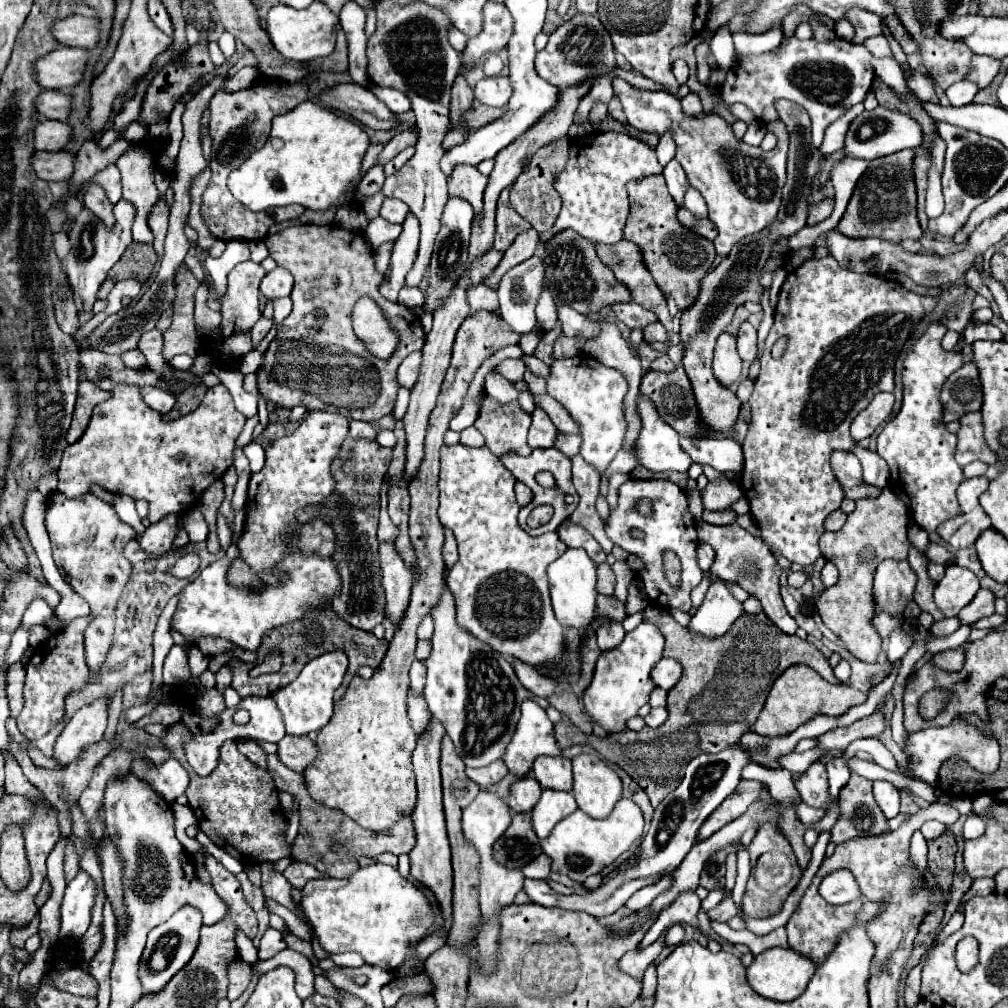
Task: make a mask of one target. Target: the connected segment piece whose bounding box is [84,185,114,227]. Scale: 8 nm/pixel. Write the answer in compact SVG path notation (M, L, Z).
M90 185L84 195L84 207L88 207L98 219L102 219L108 227L114 225L112 217L112 203L108 201L106 193L98 185Z

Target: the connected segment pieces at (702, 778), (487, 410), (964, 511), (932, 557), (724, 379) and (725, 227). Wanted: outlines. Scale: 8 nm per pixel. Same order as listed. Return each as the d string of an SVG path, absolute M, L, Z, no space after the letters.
M728 747L714 755L702 753L702 755L694 757L686 767L686 775L684 775L682 783L656 807L650 831L636 849L636 861L628 869L616 873L600 889L596 889L588 895L568 895L566 897L566 895L554 893L550 889L548 881L526 879L524 891L528 893L528 897L534 903L544 905L544 907L564 907L568 911L586 911L592 917L606 917L606 915L616 913L626 903L626 899L632 897L638 889L658 883L666 873L672 873L682 863L684 855L688 855L692 845L698 843L698 833L700 833L704 819L708 819L708 815L728 795L734 793L736 785L740 783L742 767L746 763L750 763L750 755L742 747L738 747L738 749Z
M484 397L480 401L480 415L474 423L474 427L484 435L486 447L494 455L504 455L510 451L516 451L518 455L526 457L532 453L532 449L526 443L528 427L530 427L530 415L520 409L518 403L512 403L508 407L498 407L498 403L492 397Z
M986 477L964 479L960 483L960 487L958 487L960 513L958 513L958 517L944 521L936 529L938 535L954 549L970 547L978 539L978 535L990 527L990 517L984 513L984 509L978 503L978 497L986 489L988 489Z
M930 541L928 547L926 547L926 557L928 557L928 561L942 563L942 565L952 565L954 559L956 559L956 555L954 555L952 551L948 551L946 547L936 545L936 543L932 543L932 541Z
M724 331L718 341L716 341L716 349L714 349L714 375L716 379L720 379L722 385L732 385L738 377L740 377L740 355L736 351L736 335Z
M614 79L614 91L622 101L630 125L658 135L662 135L666 129L674 133L675 159L684 167L690 185L706 199L708 215L718 229L718 237L714 239L718 255L728 255L732 245L736 245L740 239L762 231L776 219L780 193L786 181L788 155L788 131L782 121L772 125L772 131L778 137L776 149L762 151L760 147L750 147L744 141L738 141L732 127L718 115L708 115L704 119L684 117L680 111L680 101L664 91L638 91L622 79Z

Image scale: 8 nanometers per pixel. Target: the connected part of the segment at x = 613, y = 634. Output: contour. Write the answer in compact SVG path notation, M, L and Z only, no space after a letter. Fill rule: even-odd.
M604 621L602 627L598 629L596 637L598 637L598 645L600 645L600 651L606 653L610 651L612 647L618 647L624 639L624 629L622 629L622 623L616 623L616 621Z

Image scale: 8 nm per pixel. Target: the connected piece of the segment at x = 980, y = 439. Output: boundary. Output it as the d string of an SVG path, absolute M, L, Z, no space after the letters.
M978 411L964 413L958 421L960 421L960 429L956 433L956 437L958 437L958 445L956 445L958 465L964 467L964 465L968 465L972 461L982 461L986 465L994 465L998 459L988 449L988 445L984 441L982 415Z

